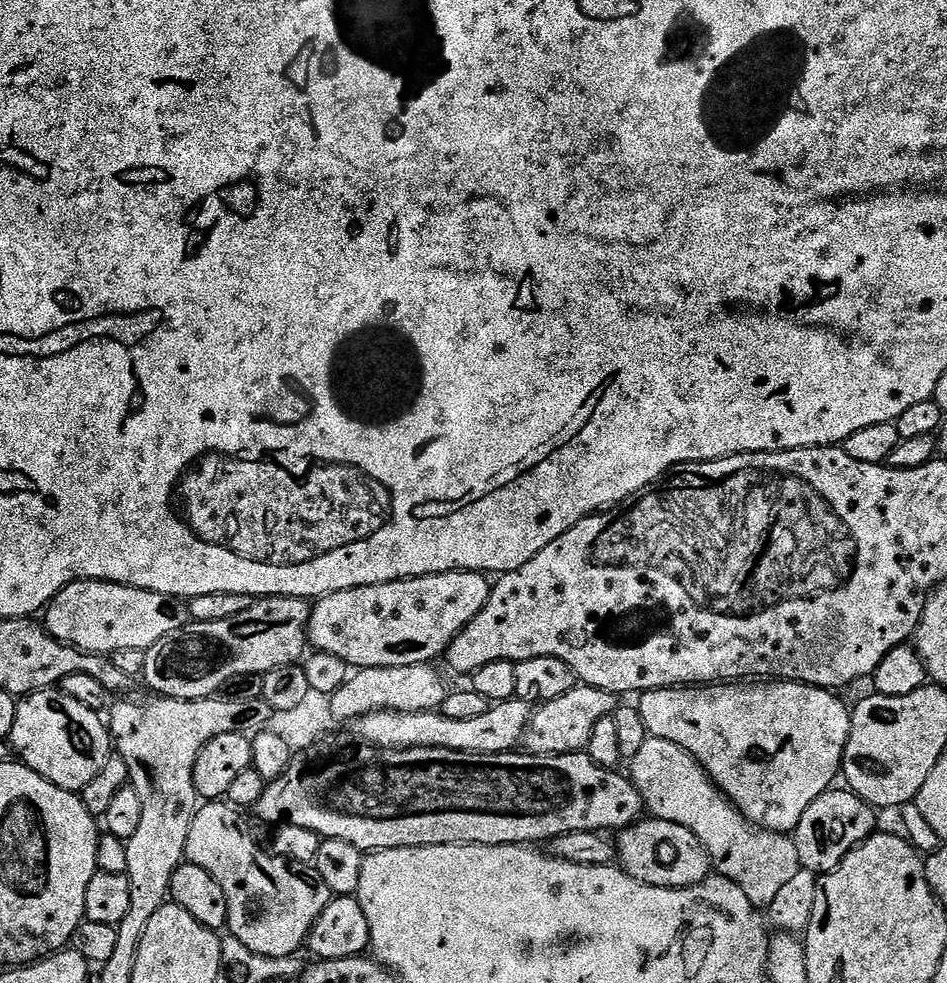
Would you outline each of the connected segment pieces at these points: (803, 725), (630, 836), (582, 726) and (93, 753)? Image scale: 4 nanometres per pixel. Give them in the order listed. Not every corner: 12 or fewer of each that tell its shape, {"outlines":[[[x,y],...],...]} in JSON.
{"outlines":[[[717,682],[639,697],[749,824],[792,834],[842,772],[827,688]],[[641,818],[619,836],[640,884],[689,888],[713,871],[686,826]],[[574,687],[531,713],[534,756],[585,751],[616,711],[611,692]],[[59,690],[17,703],[12,751],[83,793],[113,755],[101,713]]]}

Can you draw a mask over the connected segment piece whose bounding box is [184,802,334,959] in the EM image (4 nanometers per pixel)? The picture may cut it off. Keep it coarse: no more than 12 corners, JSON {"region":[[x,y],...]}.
{"region":[[227,802],[184,855],[222,886],[227,931],[278,959],[334,899],[315,867],[263,852]]}

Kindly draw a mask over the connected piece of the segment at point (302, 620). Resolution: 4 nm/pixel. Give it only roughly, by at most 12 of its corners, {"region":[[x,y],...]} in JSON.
{"region":[[257,599],[147,648],[142,680],[207,700],[303,661],[307,599]]}

